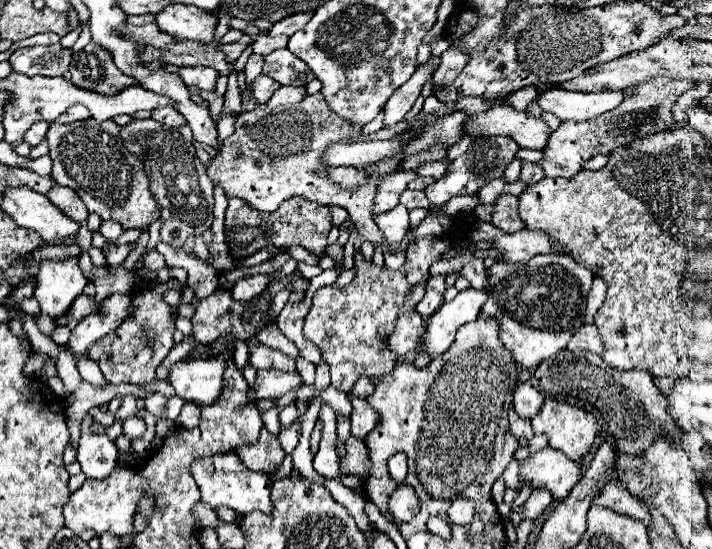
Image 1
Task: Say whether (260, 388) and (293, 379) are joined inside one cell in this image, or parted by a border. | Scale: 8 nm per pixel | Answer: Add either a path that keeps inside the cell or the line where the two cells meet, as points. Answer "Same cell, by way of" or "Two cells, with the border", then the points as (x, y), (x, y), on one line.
Same cell, by way of (276, 384)

